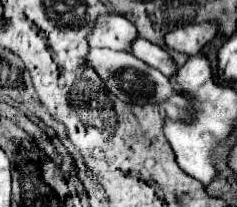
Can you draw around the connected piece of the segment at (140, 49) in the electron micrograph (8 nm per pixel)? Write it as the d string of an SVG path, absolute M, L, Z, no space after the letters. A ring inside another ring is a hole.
M137 36L133 40L133 44L131 44L131 52L139 60L143 60L147 66L151 66L151 68L159 70L161 74L165 74L167 78L175 76L175 62L173 62L173 58L161 46L157 46L157 44Z

